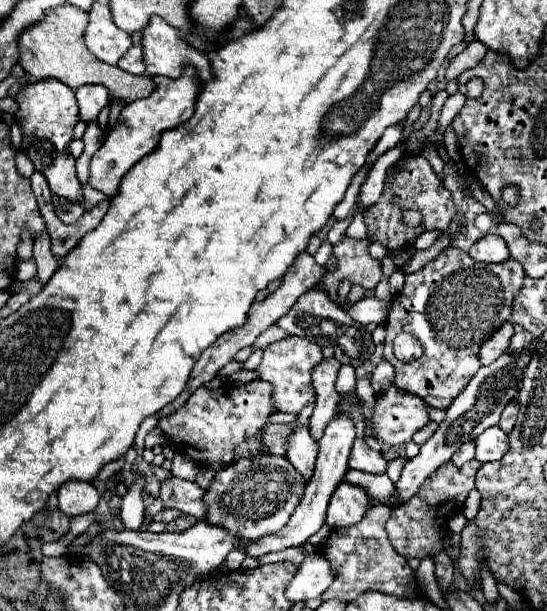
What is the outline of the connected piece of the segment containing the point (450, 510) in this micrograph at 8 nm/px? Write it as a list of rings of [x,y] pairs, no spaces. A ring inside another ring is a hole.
[[[472,459],[466,463],[466,467],[456,467],[451,461],[440,466],[422,483],[422,487],[418,489],[418,493],[406,501],[402,507],[396,507],[386,523],[386,531],[388,531],[388,539],[392,543],[392,547],[396,549],[398,555],[410,559],[424,559],[424,557],[432,557],[434,559],[434,575],[436,581],[440,585],[440,591],[448,591],[454,583],[454,563],[450,561],[450,557],[446,555],[444,547],[442,547],[442,535],[448,529],[448,519],[454,513],[460,513],[464,507],[464,501],[468,497],[468,493],[474,489],[474,481],[476,481],[476,471],[482,467],[480,461]]]

